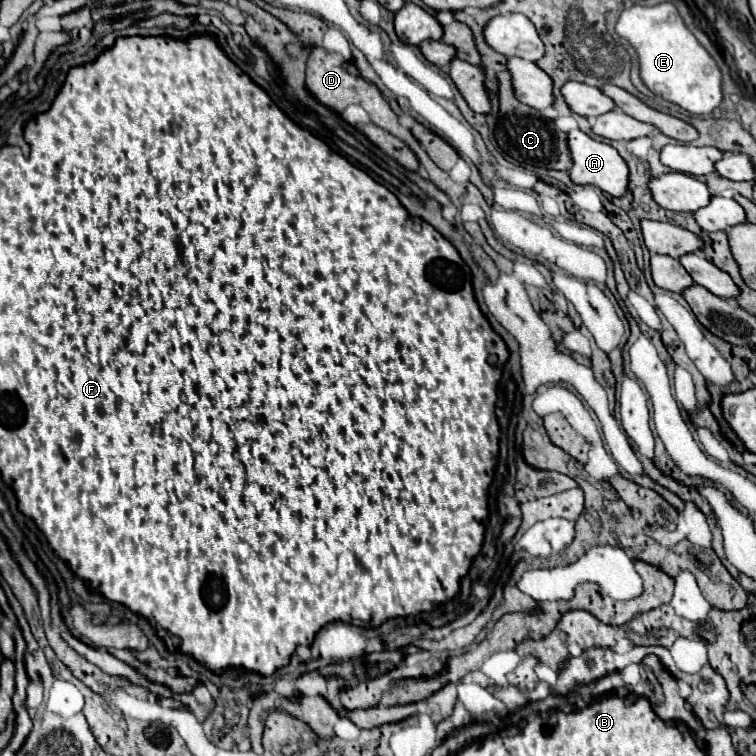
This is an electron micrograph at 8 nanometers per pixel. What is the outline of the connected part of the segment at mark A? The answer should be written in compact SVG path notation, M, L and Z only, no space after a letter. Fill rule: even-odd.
M579 128L569 132L569 148L573 156L573 168L569 170L569 176L575 184L593 184L601 188L609 196L625 196L629 190L629 168L627 162L619 156L619 152L605 142L597 142L589 138L585 132Z

